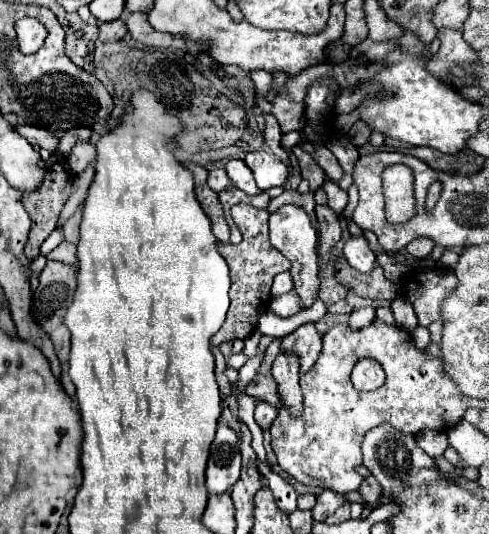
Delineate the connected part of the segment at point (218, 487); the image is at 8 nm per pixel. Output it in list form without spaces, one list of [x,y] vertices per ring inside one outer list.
[[[218,425],[206,467],[206,489],[212,495],[228,491],[240,477],[240,437],[228,425]]]

